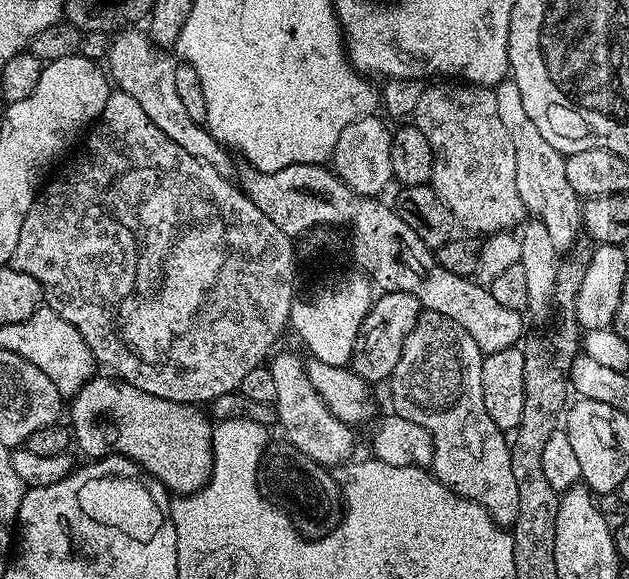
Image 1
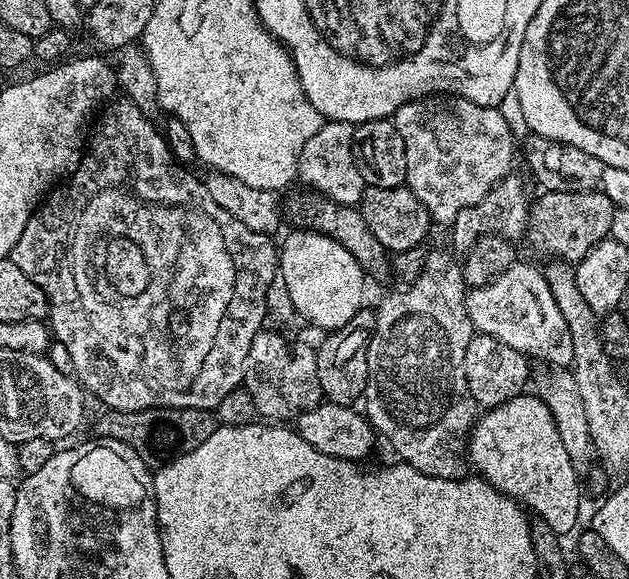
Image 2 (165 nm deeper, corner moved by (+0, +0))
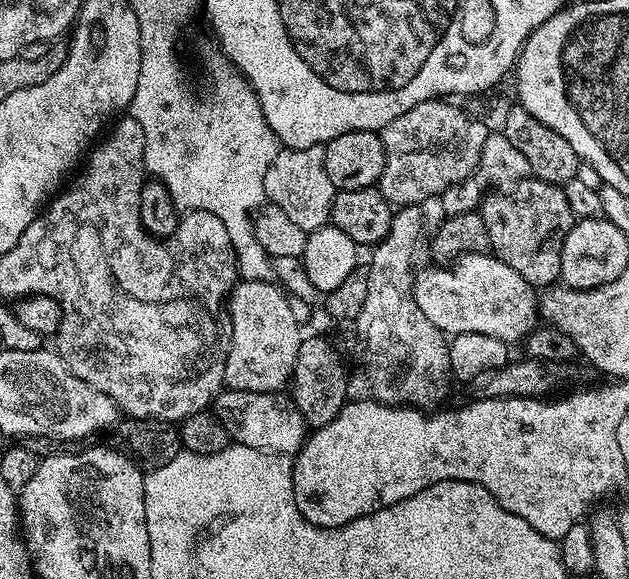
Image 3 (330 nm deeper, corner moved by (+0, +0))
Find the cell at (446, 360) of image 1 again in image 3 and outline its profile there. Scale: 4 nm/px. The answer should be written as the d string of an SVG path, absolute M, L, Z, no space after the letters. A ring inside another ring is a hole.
M431 196L430 198L426 198L422 202L414 202L413 204L405 204L405 205L403 205L403 207L401 207L399 209L399 211L397 211L395 213L395 215L393 215L392 225L390 226L390 230L386 234L386 238L382 238L380 240L380 243L375 245L375 247L373 247L371 249L372 264L369 263L367 265L368 281L370 282L370 290L366 290L366 302L362 302L362 306L360 307L359 312L355 313L354 320L356 320L357 330L360 331L360 340L361 340L362 343L364 343L365 350L368 351L368 384L369 384L370 387L372 387L371 395L373 397L375 397L375 399L379 400L380 403L382 403L382 404L386 404L386 405L389 405L389 406L411 406L411 407L418 408L418 409L421 409L421 410L428 410L428 409L431 409L433 406L436 406L436 405L431 406L431 404L438 403L439 400L442 399L443 396L446 395L447 392L448 392L448 380L450 381L450 354L448 353L449 337L442 330L438 330L438 326L434 326L434 322L430 322L430 318L426 318L426 314L422 314L422 310L418 310L418 306L416 305L416 300L412 296L412 285L414 283L414 277L415 277L415 275L418 271L418 265L416 265L416 263L419 262L420 255L422 255L423 252L426 252L426 249L429 247L429 245L431 245L432 236L442 226L442 222L444 221L445 218L446 217L445 217L444 211L442 210L442 202L440 201L439 196Z

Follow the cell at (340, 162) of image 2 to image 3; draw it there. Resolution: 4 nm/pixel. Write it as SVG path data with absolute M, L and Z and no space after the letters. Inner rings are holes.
M321 146L284 148L274 162L270 162L270 170L266 170L265 201L273 208L285 211L290 222L306 233L317 232L329 223L337 191L326 174L326 158Z

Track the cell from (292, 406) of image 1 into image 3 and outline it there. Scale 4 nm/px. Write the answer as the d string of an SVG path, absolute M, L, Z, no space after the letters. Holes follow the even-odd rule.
M241 279L236 287L232 289L230 295L226 300L226 316L232 319L232 336L230 332L230 339L226 344L226 362L224 363L224 382L231 390L242 390L243 392L280 392L289 387L292 371L295 366L295 359L298 358L298 350L302 341L302 333L300 334L300 324L296 321L296 312L292 309L290 301L284 297L284 292L280 288L276 288L275 283L267 284L261 280L246 280Z

